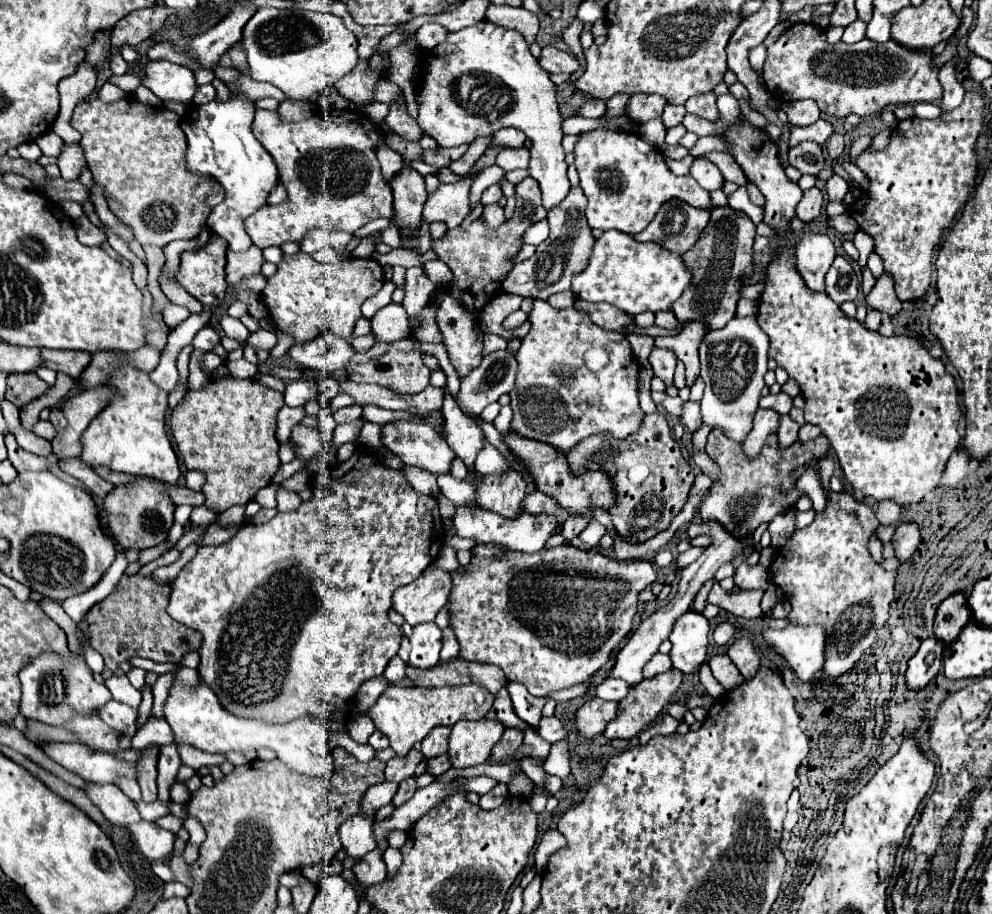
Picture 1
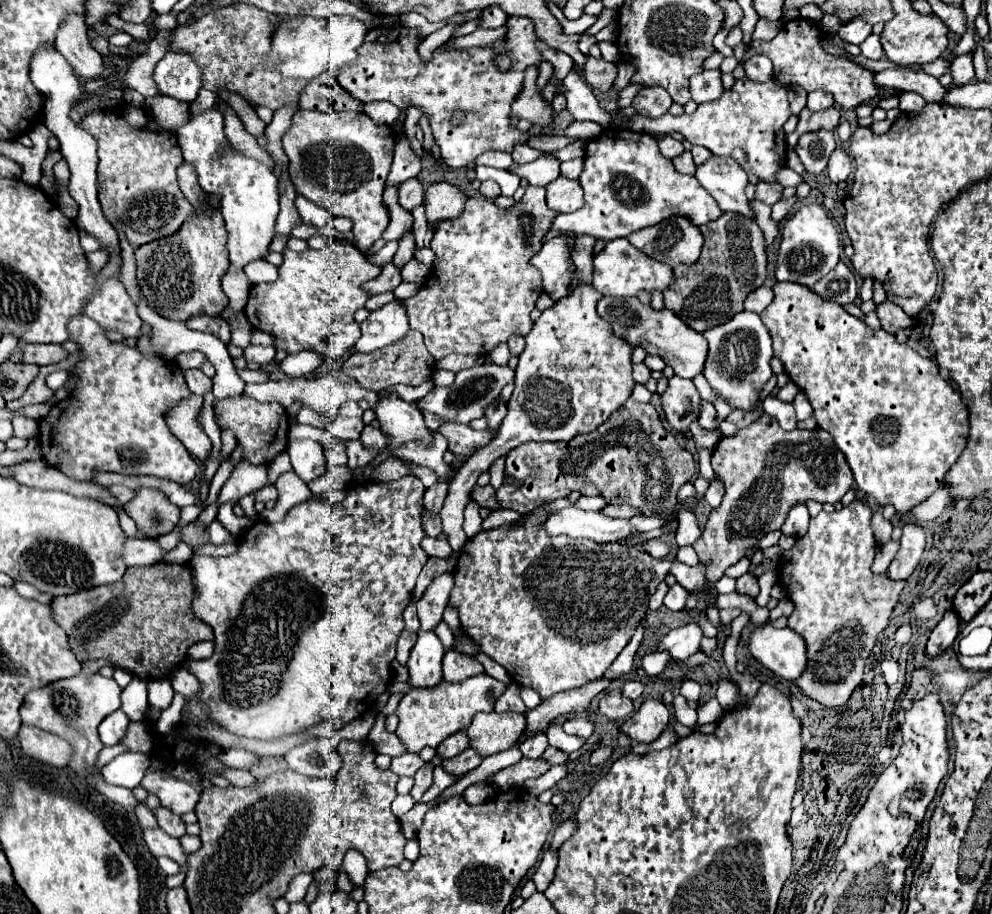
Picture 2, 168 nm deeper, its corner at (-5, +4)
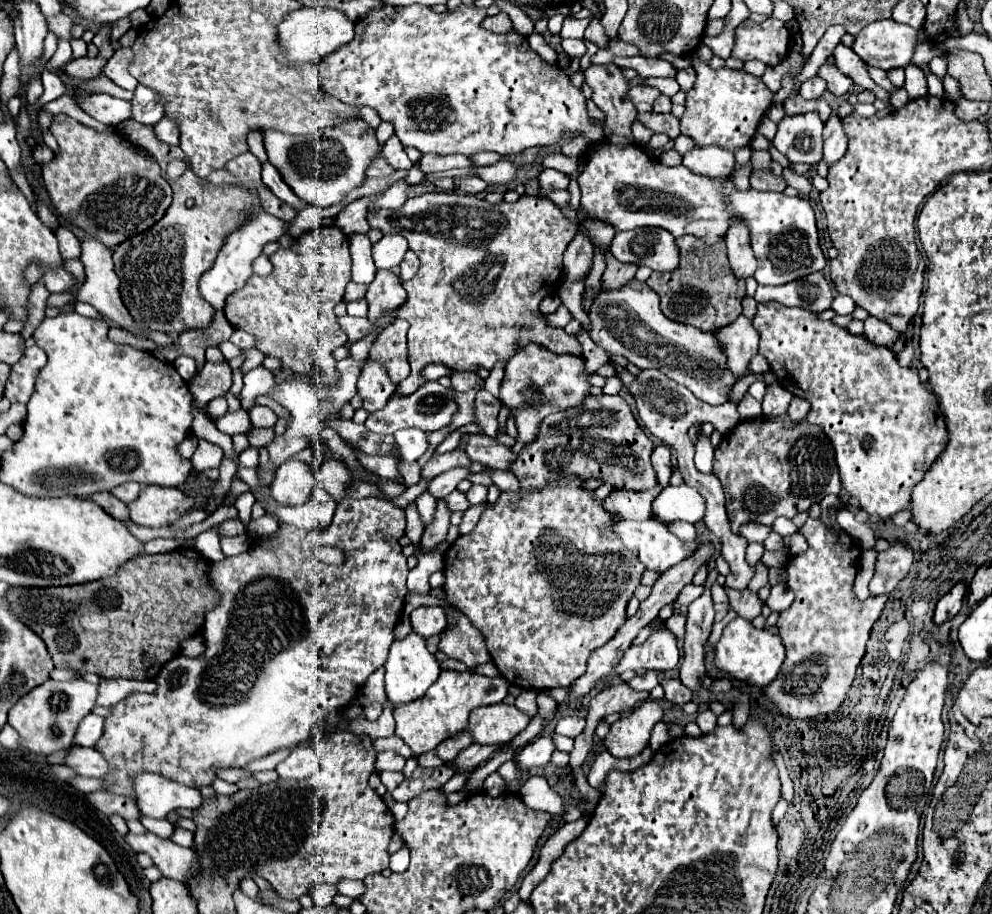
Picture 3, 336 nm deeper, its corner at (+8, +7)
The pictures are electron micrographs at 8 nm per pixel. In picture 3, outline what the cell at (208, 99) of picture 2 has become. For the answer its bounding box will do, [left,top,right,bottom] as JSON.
[154,117,180,145]

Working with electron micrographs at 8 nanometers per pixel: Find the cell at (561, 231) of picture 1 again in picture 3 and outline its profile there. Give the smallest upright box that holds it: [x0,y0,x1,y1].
[538,169,570,197]

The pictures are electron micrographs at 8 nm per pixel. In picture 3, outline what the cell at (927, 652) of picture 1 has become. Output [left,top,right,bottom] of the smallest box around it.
[932,583,966,625]

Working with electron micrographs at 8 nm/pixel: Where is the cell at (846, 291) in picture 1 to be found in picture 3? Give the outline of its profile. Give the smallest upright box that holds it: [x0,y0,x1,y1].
[756,271,832,311]

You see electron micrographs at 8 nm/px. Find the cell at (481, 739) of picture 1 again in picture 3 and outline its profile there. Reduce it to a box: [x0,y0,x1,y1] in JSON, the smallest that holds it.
[466,703,530,745]

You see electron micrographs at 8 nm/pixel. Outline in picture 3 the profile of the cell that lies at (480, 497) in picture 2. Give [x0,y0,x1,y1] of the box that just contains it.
[446,491,470,511]

